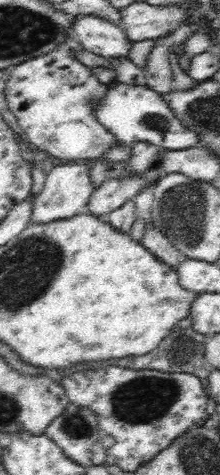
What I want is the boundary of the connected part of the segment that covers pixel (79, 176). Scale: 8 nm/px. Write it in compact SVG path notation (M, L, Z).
M65 162L55 165L47 174L43 189L34 198L33 214L31 214L31 220L27 224L71 218L79 212L85 211L85 206L89 204L89 198L97 187L91 181L90 172L89 165L79 162Z

